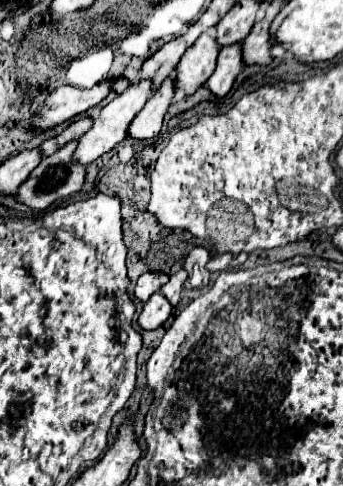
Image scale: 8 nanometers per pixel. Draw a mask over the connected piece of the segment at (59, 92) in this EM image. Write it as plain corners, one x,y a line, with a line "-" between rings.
116,78
104,80
88,90
74,88
74,86
58,86
46,98
46,102
44,102
42,110
38,112
38,118
34,118
32,126
36,130
48,130
48,128
54,128
56,124
62,124
62,122
86,112
88,108
92,108
100,100
104,100
112,92
114,84
116,84

